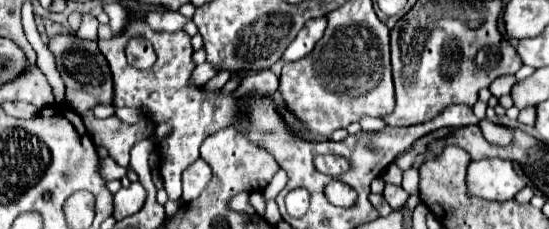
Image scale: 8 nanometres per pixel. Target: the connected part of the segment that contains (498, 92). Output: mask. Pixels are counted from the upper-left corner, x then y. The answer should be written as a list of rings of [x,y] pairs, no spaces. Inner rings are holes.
[[[499,76],[499,78],[495,78],[495,80],[491,82],[489,90],[493,92],[495,98],[501,98],[501,96],[505,96],[505,94],[511,92],[511,88],[513,88],[515,82],[517,82],[515,76]]]

